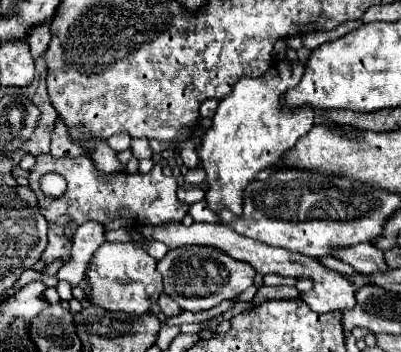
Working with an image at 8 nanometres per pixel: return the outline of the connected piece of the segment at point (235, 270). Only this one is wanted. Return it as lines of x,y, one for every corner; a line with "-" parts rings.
176,249
174,253
166,253
166,257
158,263
158,271
164,277
164,293
168,293
184,311
200,313
220,305
226,299
234,299
244,293
254,283
254,269
242,261
234,261
226,257
226,253
218,253
216,249

